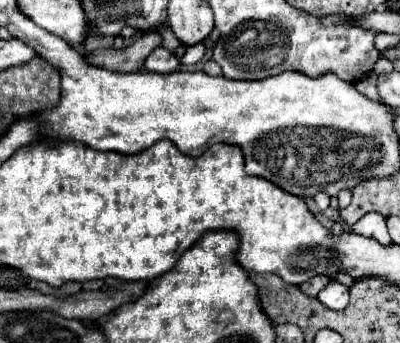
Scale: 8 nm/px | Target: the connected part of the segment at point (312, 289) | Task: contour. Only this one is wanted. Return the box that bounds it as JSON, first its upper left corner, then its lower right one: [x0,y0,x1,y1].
[300,276,330,296]

